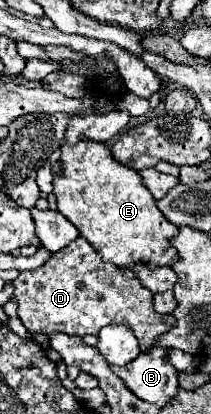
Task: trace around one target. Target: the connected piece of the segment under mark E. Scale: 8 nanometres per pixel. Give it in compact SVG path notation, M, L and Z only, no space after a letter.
M82 138L78 144L62 144L62 176L54 178L54 194L58 198L58 212L62 212L80 232L82 238L102 256L104 262L112 262L120 268L134 268L136 264L148 264L148 268L172 266L178 260L176 250L170 250L170 240L178 234L178 228L166 218L156 206L152 194L144 188L138 172L114 162L110 148L100 142Z

